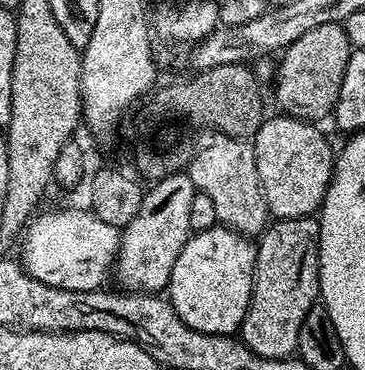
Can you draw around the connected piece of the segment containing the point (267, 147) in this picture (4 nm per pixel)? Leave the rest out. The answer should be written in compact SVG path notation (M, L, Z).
M284 113L264 118L263 124L253 137L257 157L257 177L261 177L261 189L265 193L267 210L276 220L305 219L314 216L322 208L323 199L331 184L331 173L335 169L336 156L331 155L327 139L318 131L314 122L297 119Z

